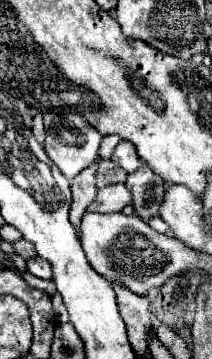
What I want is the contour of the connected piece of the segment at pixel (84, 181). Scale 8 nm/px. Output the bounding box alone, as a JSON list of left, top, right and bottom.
[71,163,97,233]

